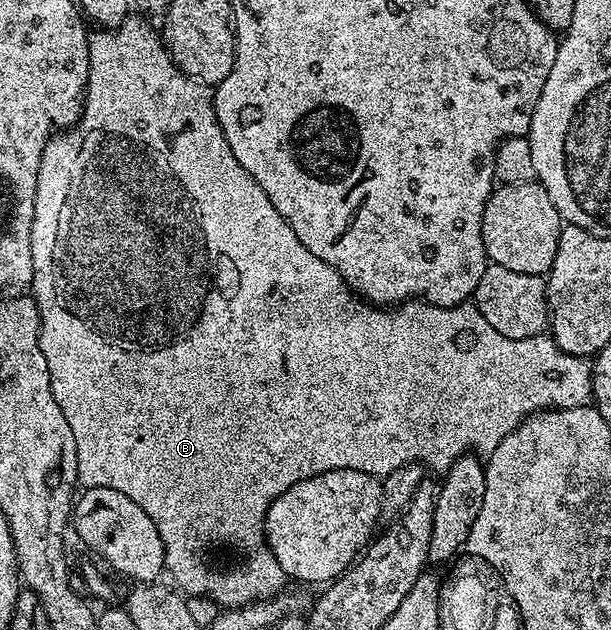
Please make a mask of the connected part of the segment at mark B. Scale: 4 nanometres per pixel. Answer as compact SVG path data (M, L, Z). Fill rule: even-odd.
M127 16L127 17L126 17L126 18L125 18L125 19L124 19L124 21L123 21L123 22L122 22L122 23L120 23L120 25L119 25L119 26L117 26L117 27L115 27L115 28L114 28L114 29L106 29L106 28L99 28L99 29L96 29L96 30L95 30L95 31L97 31L97 32L96 32L96 34L95 34L95 31L94 31L94 33L92 33L92 34L91 34L91 35L90 35L90 37L88 37L88 39L87 39L87 43L88 43L88 44L89 44L89 72L88 72L88 73L87 73L87 92L86 92L86 94L84 94L84 95L83 95L83 112L82 112L82 114L80 114L80 115L79 115L79 120L78 120L78 122L76 122L76 123L75 123L75 125L74 125L74 126L72 126L72 127L70 127L70 128L67 128L67 129L64 129L64 130L63 130L63 131L62 131L62 132L55 132L55 133L52 133L52 135L51 135L51 138L50 138L50 140L49 140L49 141L47 141L47 143L46 143L46 144L45 144L45 152L44 152L44 153L43 153L43 155L42 155L42 156L41 156L41 168L40 168L40 169L39 169L39 171L38 171L38 172L37 172L37 196L36 196L36 197L35 197L35 203L34 203L34 204L33 204L33 216L32 216L32 217L31 217L31 271L32 271L32 272L33 272L33 280L32 280L32 281L31 281L31 293L32 293L32 294L34 294L34 296L35 296L35 303L36 303L36 304L37 304L37 308L38 308L38 309L39 309L39 347L40 347L40 348L41 348L41 352L45 352L45 360L46 360L46 361L47 361L47 363L48 363L48 364L49 364L49 380L50 380L50 381L51 381L51 391L52 391L52 392L53 392L53 396L54 396L54 397L55 397L55 399L56 399L56 400L57 400L57 404L61 404L61 412L65 412L65 420L69 420L69 428L73 428L73 440L77 440L77 472L78 472L78 473L79 473L79 481L78 481L78 485L79 485L79 486L80 486L80 487L83 487L83 488L86 488L86 487L89 487L89 486L104 486L104 487L105 487L105 488L117 488L117 492L125 492L125 496L129 496L129 500L133 500L133 504L137 504L137 508L141 508L141 512L145 512L145 516L149 516L149 520L153 520L153 521L154 521L154 522L155 522L155 527L156 527L156 528L157 528L157 532L158 532L158 533L159 533L159 535L160 535L160 536L161 536L161 544L162 544L162 545L163 545L163 564L164 564L164 567L165 567L165 570L166 570L166 573L167 573L167 574L168 574L168 575L169 575L169 574L170 574L170 573L171 573L171 578L172 578L172 580L171 580L171 579L170 579L170 581L171 581L171 582L172 582L172 583L174 583L174 585L175 585L175 586L176 586L176 587L178 587L178 589L179 589L179 590L180 590L180 591L182 591L182 593L183 593L183 594L184 594L184 595L187 595L187 596L192 596L192 595L191 595L191 594L196 594L196 596L197 596L197 597L199 597L199 598L208 598L208 600L209 600L209 601L211 601L211 602L216 602L216 604L217 604L217 605L219 605L219 608L238 608L238 607L240 607L240 606L247 606L247 605L248 605L248 604L249 604L249 603L251 603L251 602L262 602L262 601L263 601L263 599L265 599L265 598L273 598L273 597L275 597L275 595L276 595L276 594L278 594L278 593L280 593L280 591L282 591L282 590L283 590L283 589L284 589L284 586L283 586L283 582L284 582L284 583L286 583L286 582L287 582L287 581L288 581L288 576L287 576L287 574L286 574L286 573L285 573L285 572L284 572L284 570L283 570L283 569L282 569L282 568L281 568L281 564L277 564L277 560L276 560L276 559L275 559L275 555L274 555L274 554L272 554L272 553L271 553L271 551L270 551L270 549L269 549L269 547L268 547L268 545L267 545L267 543L266 543L266 541L265 541L265 523L266 523L266 521L267 521L267 513L268 513L268 512L269 512L269 508L270 508L270 507L271 507L271 505L272 505L272 504L273 504L273 500L277 500L277 496L281 496L281 492L285 492L285 491L286 491L286 490L287 490L287 489L288 489L288 488L289 488L289 487L290 487L290 486L292 486L292 485L293 485L293 484L297 484L297 483L298 483L298 482L300 482L300 481L301 481L301 480L305 480L305 479L306 479L306 478L308 478L308 477L309 477L309 476L317 476L317 475L318 475L318 474L324 474L324 472L325 472L325 471L327 471L327 470L366 470L366 471L368 471L368 472L374 472L374 473L375 473L375 474L376 474L376 475L379 475L379 476L386 476L386 475L387 475L387 474L389 474L389 473L391 473L391 472L393 472L393 471L394 471L394 470L396 470L396 469L397 469L397 468L401 468L401 467L402 467L402 466L404 466L404 465L405 465L405 464L409 464L409 463L410 463L410 462L413 462L413 463L416 463L416 464L422 464L422 465L423 465L423 466L424 466L424 467L427 467L427 468L429 468L429 466L436 466L436 468L437 468L437 469L439 469L439 472L445 472L445 471L447 471L447 469L449 469L449 467L450 467L450 466L452 466L452 464L453 464L453 463L454 463L454 462L455 462L455 461L456 461L456 460L457 460L457 459L459 459L459 457L460 457L460 456L461 456L461 455L462 455L462 454L470 454L470 453L472 453L472 452L474 452L474 453L475 453L475 454L476 454L476 455L479 455L479 456L489 456L489 455L491 455L491 454L492 454L492 453L493 453L493 451L495 451L495 449L496 449L496 448L497 448L497 444L501 444L501 440L505 440L505 436L509 436L509 432L513 432L513 431L514 431L514 430L516 430L516 429L517 429L517 427L518 427L518 426L520 426L520 424L521 424L521 423L523 423L523 422L524 422L524 420L526 420L526 419L527 419L527 418L528 418L528 416L530 416L530 414L536 414L536 413L537 413L537 411L539 411L539 410L545 410L545 409L548 409L548 408L554 408L554 409L557 409L557 410L564 410L564 409L565 409L565 408L577 408L577 407L578 407L578 406L590 406L590 405L592 405L592 402L593 402L593 399L592 399L592 396L591 396L591 367L592 367L592 363L591 363L591 362L590 362L590 361L588 361L588 359L587 359L587 358L578 358L578 357L577 357L577 356L573 356L573 355L572 355L572 354L566 354L566 353L565 353L565 352L561 352L561 348L560 348L560 347L559 347L559 346L558 346L558 344L557 344L557 343L555 343L555 340L554 340L554 338L552 338L552 337L550 337L550 336L548 336L548 335L547 335L547 334L546 334L546 333L542 333L542 334L538 334L538 335L537 335L537 336L529 336L529 337L528 337L528 338L526 338L526 339L525 339L525 340L509 340L509 336L501 336L501 332L497 332L497 328L492 328L492 326L491 326L491 325L489 325L489 320L485 320L485 316L481 316L481 312L480 312L480 311L479 311L479 309L478 309L478 308L476 308L476 306L475 306L475 305L473 305L473 304L460 304L460 305L457 305L457 306L431 306L431 305L430 305L430 304L428 304L428 302L425 302L425 301L422 301L422 300L412 300L412 301L410 301L410 302L400 302L400 303L398 303L398 305L396 305L396 306L395 306L395 307L394 307L394 308L384 308L384 307L382 307L382 306L377 306L377 305L374 305L374 304L372 304L372 303L370 303L370 302L368 302L368 301L366 301L366 300L364 300L364 299L362 299L362 298L360 298L360 297L358 297L358 296L357 296L357 295L356 295L356 293L355 293L355 291L354 291L354 290L352 290L352 289L351 289L351 287L350 287L350 286L348 286L348 285L347 285L347 283L346 283L346 282L344 282L344 281L343 281L343 279L342 279L342 278L340 278L340 276L339 276L339 273L338 273L338 272L336 272L336 270L334 270L334 269L333 269L333 268L329 268L329 264L325 264L325 260L317 260L317 256L313 256L313 252L309 252L309 248L305 248L305 244L301 244L301 240L297 240L297 236L296 236L296 235L295 235L295 233L294 233L294 232L293 232L293 228L289 228L289 224L288 224L288 223L287 223L287 221L285 221L285 220L284 220L284 218L283 218L283 217L282 217L282 216L281 216L281 212L277 212L277 208L273 208L273 204L269 204L269 196L265 196L265 191L263 191L263 190L262 190L262 188L261 188L261 184L257 184L257 180L253 180L253 176L249 176L249 172L245 172L245 168L241 168L241 164L237 164L237 156L233 156L233 152L232 152L232 151L231 151L231 149L230 149L230 148L229 148L229 140L225 140L225 132L221 132L221 124L220 124L220 123L219 123L219 121L218 121L218 120L217 120L217 112L216 112L216 111L215 111L215 95L214 95L214 93L213 93L213 90L212 90L212 87L209 87L209 86L207 86L207 85L205 85L205 84L204 84L204 83L203 83L203 82L198 82L198 81L197 81L197 80L196 80L196 78L191 78L191 77L190 77L190 76L188 76L188 75L187 75L187 74L183 74L183 73L182 73L182 72L181 72L181 71L180 71L180 70L179 70L179 69L177 69L177 68L176 68L176 66L175 66L175 62L174 62L174 61L173 61L173 60L172 60L172 58L171 58L171 53L170 53L170 52L168 52L168 50L167 50L167 48L166 48L166 46L164 46L164 45L163 45L163 39L162 39L162 37L161 37L161 34L160 34L160 31L159 31L159 30L158 30L158 29L156 29L156 27L155 27L155 30L154 30L154 28L153 28L153 27L151 27L151 26L150 26L150 24L149 24L149 23L147 23L147 22L150 22L150 21L147 21L147 20L144 20L144 19L143 19L143 18L142 18L142 17L139 17L139 16L134 16L134 17L135 17L135 18L133 18L133 16ZM214 542L220 542L220 544L221 544L221 545L223 545L223 546L239 546L239 545L243 545L243 550L244 550L244 552L245 552L245 553L247 553L247 559L245 559L245 560L244 560L244 562L243 562L243 563L241 563L241 564L240 564L240 566L235 566L235 567L233 567L233 568L232 568L232 570L214 570L214 568L213 568L213 567L211 567L211 566L206 566L206 564L205 564L205 563L203 563L203 553L205 553L205 552L206 552L206 550L207 550L207 546L211 546L211 545L213 545L213 544L214 544Z

